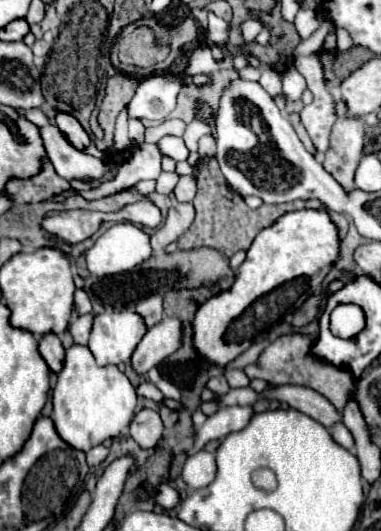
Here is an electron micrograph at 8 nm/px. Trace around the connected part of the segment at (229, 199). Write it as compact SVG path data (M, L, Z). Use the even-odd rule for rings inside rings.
M204 158L196 166L196 180L198 180L198 194L192 202L194 208L196 208L196 218L194 218L192 226L188 228L188 232L178 238L178 250L192 250L192 248L200 248L200 246L210 246L210 248L220 250L226 258L230 258L238 250L248 250L252 240L256 238L256 234L262 228L270 226L284 212L292 212L292 210L300 210L300 208L320 208L322 206L320 200L294 200L290 204L260 206L256 210L250 210L244 204L242 196L228 188L216 158Z

